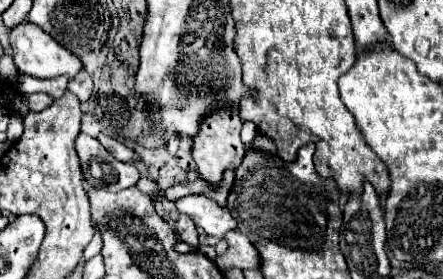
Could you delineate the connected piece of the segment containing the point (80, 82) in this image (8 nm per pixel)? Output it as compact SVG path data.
M82 68L82 72L78 72L78 76L74 76L74 80L68 82L68 90L72 94L78 96L80 102L86 102L92 94L92 76L88 74L86 68Z

